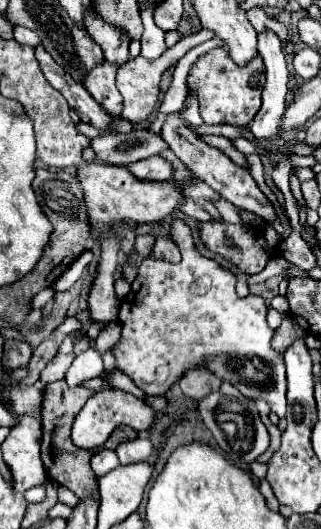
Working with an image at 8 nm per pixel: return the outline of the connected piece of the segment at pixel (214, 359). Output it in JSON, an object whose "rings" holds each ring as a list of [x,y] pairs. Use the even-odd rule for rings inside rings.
{"rings":[[[176,220],[172,224],[172,238],[178,244],[182,252],[182,260],[178,264],[168,264],[162,260],[152,260],[146,258],[142,260],[138,268],[138,276],[132,282],[132,290],[126,296],[126,306],[130,312],[122,312],[122,302],[120,302],[120,312],[118,320],[122,324],[122,336],[120,340],[112,346],[112,354],[116,358],[116,366],[120,372],[128,374],[138,388],[142,388],[148,396],[162,396],[170,390],[172,384],[176,384],[188,370],[196,366],[208,368],[214,376],[220,380],[228,380],[232,386],[240,390],[242,396],[248,396],[252,400],[262,398],[270,404],[270,410],[278,414],[278,418],[284,418],[286,414],[286,366],[284,366],[284,354],[276,352],[272,348],[272,336],[274,330],[266,322],[266,312],[268,306],[260,296],[248,295],[241,298],[236,294],[236,276],[230,270],[224,270],[218,266],[214,260],[204,258],[192,242],[192,232],[190,228],[182,222]],[[242,358],[262,358],[272,366],[270,382],[264,386],[250,386],[240,378],[238,372],[234,372],[228,366],[228,360],[242,360]]]}

